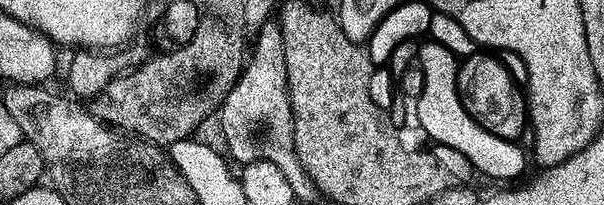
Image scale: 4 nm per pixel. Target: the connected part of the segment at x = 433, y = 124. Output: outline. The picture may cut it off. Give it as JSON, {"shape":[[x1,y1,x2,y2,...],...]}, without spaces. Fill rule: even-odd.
{"shape":[[431,39,425,41,419,44,417,56,422,87,416,101,416,119,421,129,435,144,461,151,475,172,477,170,492,181,515,182,512,180,523,175,528,161,530,165,530,157,526,149,524,154,520,143,492,134,469,115,458,92,459,58,442,43]]}

